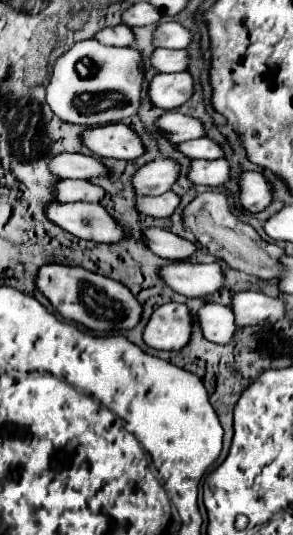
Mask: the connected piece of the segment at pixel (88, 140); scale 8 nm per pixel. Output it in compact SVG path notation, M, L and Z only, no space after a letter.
M106 124L86 130L82 142L100 158L138 160L146 152L140 134L126 124Z

